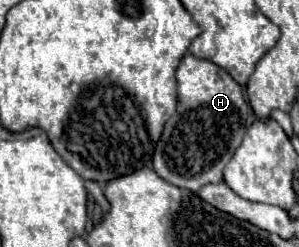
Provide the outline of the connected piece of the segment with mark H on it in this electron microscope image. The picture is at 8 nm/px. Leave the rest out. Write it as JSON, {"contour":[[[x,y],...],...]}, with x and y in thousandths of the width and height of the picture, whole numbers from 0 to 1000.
{"contour":[[[622,215],[589,279],[595,433],[562,482],[548,538],[515,603],[515,692],[562,741],[662,773],[696,741],[736,741],[742,692],[809,579],[823,482],[836,457],[809,352],[769,296],[696,239]]]}

